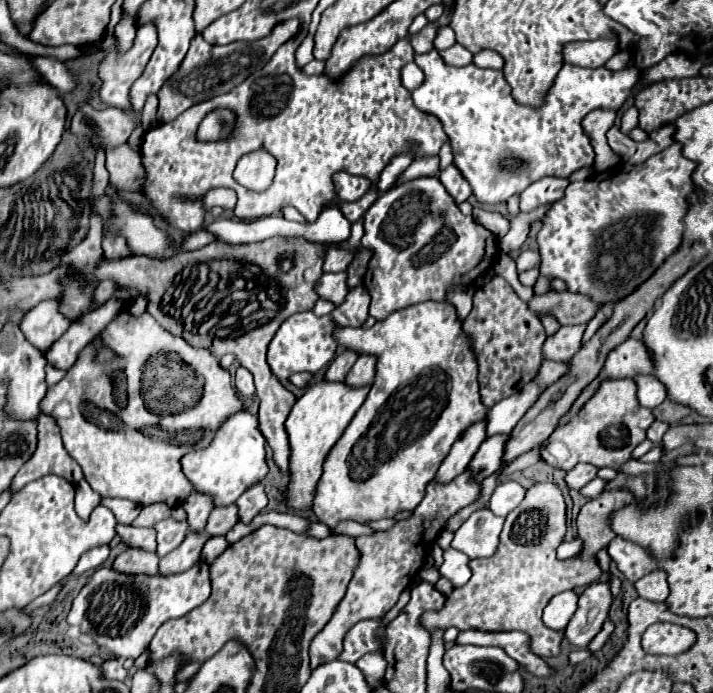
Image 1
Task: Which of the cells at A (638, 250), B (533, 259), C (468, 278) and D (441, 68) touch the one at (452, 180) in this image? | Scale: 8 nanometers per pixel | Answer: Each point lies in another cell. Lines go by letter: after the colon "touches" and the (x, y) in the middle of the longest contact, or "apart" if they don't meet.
A: apart
B: apart
C: touches (447, 191)
D: touches (463, 177)

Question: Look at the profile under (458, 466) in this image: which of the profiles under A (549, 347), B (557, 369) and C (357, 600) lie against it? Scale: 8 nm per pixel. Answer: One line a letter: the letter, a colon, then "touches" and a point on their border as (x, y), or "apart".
A: apart
B: apart
C: touches (449, 481)

